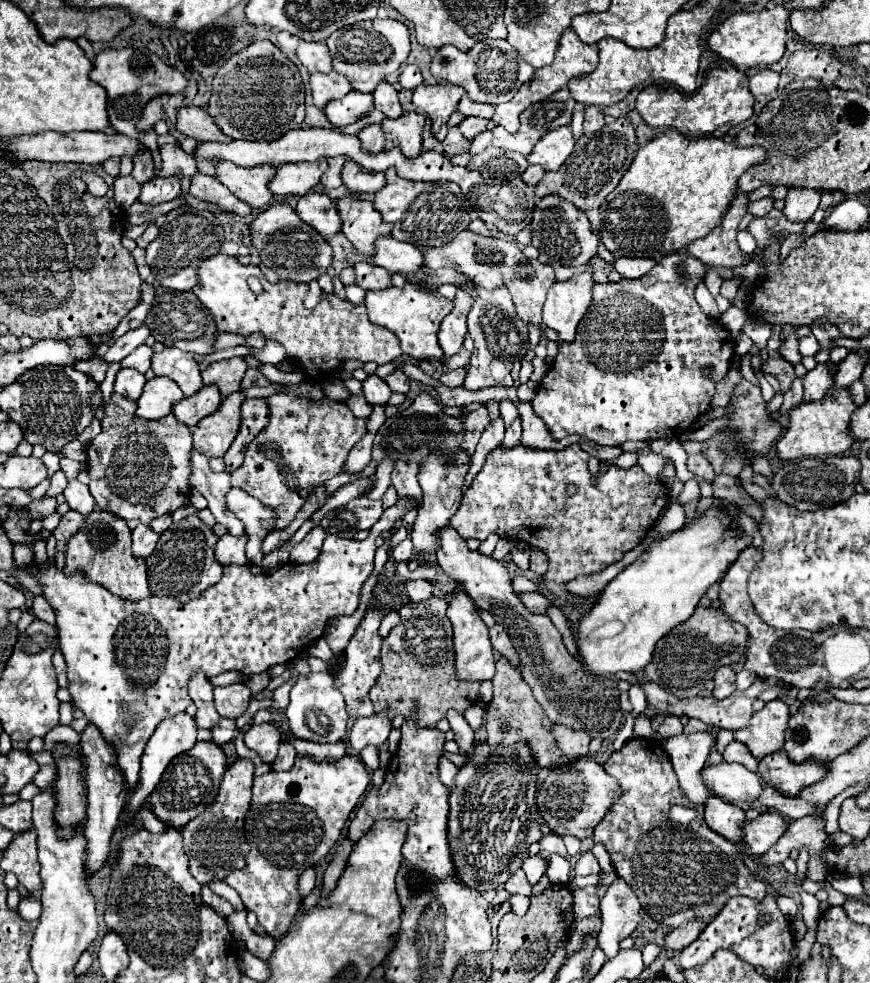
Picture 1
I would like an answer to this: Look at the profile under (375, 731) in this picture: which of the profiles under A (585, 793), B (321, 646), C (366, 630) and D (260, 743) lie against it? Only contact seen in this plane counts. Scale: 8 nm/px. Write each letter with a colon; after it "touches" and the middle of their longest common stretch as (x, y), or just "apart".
A: apart
B: apart
C: touches (364, 716)
D: apart

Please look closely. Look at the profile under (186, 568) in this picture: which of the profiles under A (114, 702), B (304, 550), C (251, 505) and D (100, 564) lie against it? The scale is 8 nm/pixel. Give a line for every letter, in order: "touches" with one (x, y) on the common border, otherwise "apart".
A: touches (191, 599)
B: apart
C: apart
D: touches (147, 576)

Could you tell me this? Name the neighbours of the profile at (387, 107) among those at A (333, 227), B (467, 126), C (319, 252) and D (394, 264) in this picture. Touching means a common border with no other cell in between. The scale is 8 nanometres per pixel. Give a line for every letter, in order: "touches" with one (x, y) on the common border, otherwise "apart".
A: apart
B: apart
C: apart
D: apart

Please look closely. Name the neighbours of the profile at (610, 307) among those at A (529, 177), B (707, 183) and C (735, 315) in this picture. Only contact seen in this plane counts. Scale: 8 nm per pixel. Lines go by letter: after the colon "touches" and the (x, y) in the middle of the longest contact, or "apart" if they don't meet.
A: apart
B: touches (670, 253)
C: touches (725, 329)

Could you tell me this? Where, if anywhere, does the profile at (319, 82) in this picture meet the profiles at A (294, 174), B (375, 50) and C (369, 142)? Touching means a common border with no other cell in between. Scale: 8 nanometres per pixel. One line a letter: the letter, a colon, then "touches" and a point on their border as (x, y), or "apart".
A: apart
B: touches (345, 76)
C: apart

